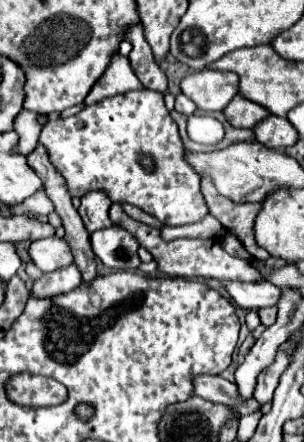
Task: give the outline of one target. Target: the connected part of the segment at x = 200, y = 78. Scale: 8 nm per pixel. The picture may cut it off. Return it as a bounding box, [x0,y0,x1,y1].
[180,68,238,110]

